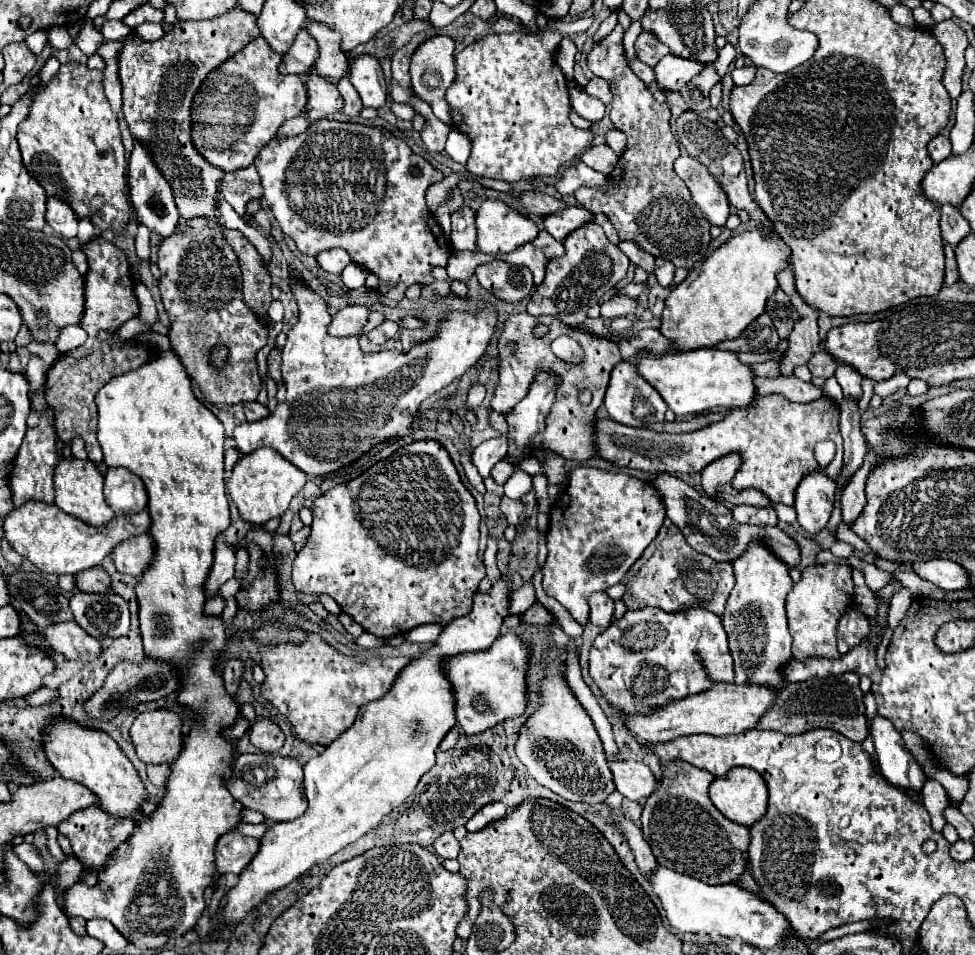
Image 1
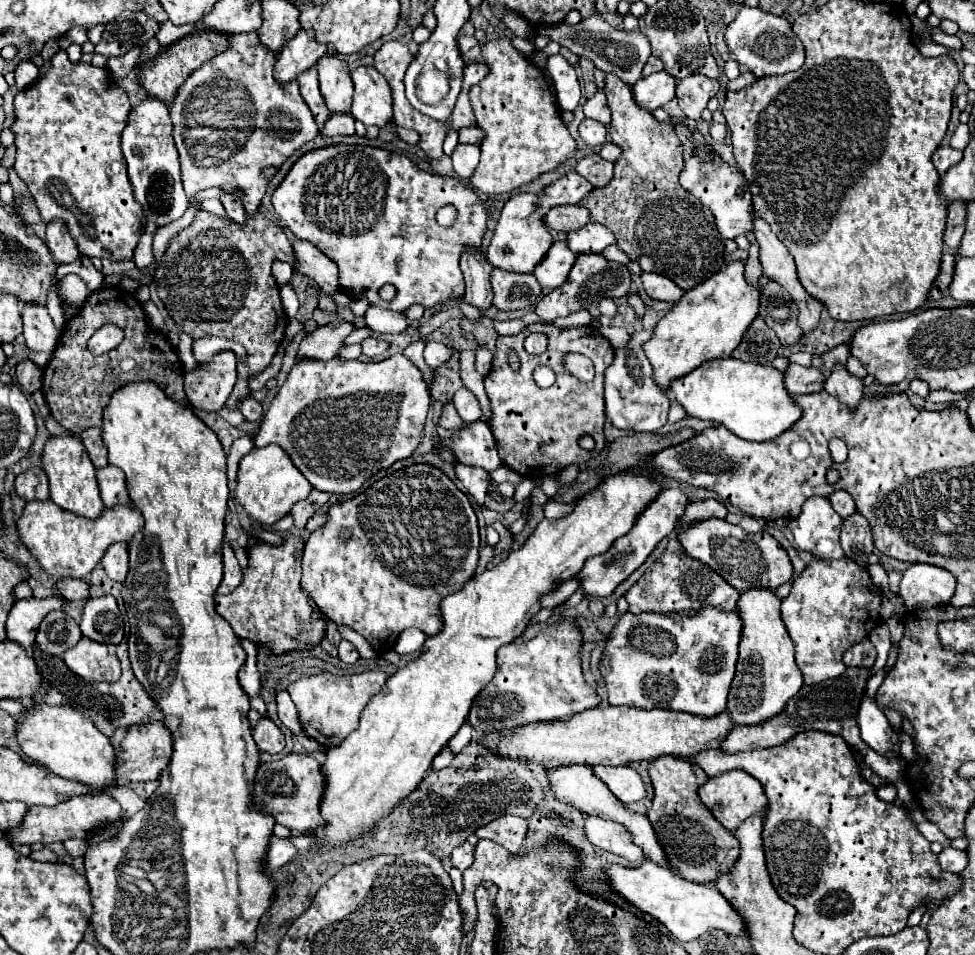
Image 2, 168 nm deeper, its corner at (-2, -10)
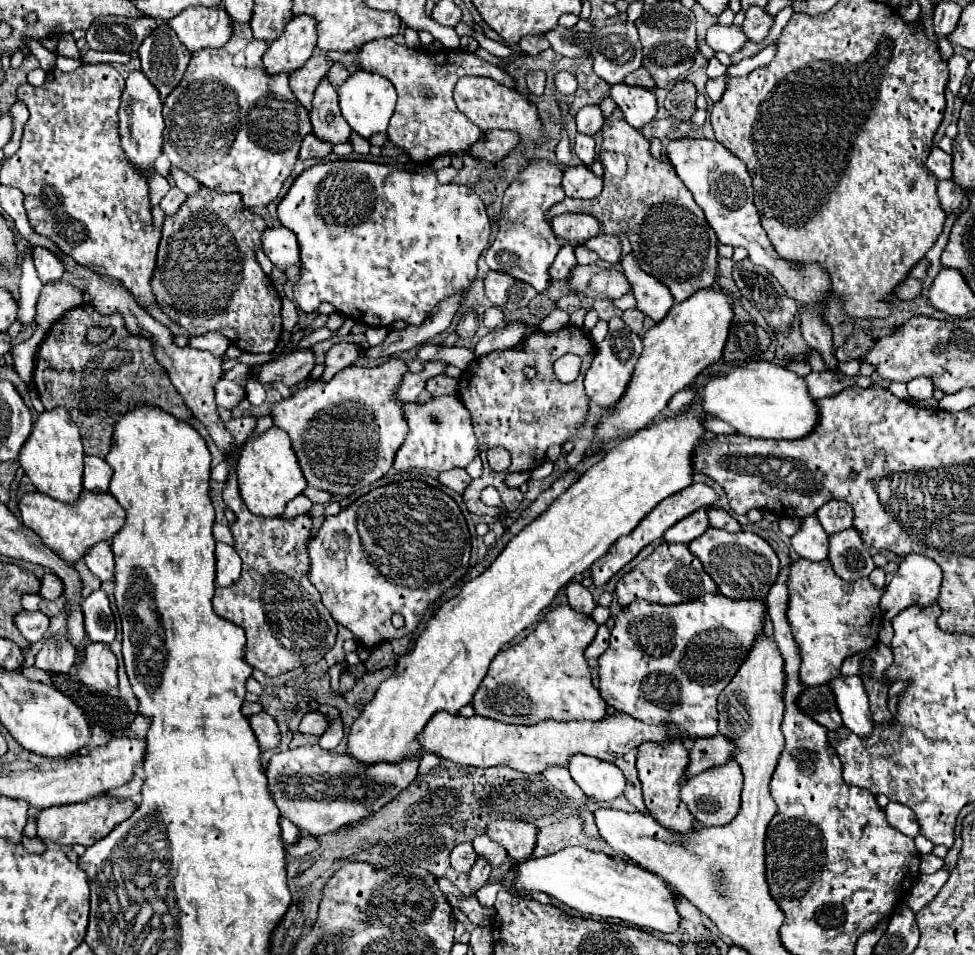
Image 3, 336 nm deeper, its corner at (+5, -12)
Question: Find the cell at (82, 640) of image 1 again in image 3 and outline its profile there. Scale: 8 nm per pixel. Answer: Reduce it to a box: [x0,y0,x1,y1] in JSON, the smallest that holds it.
[75,643,117,691]

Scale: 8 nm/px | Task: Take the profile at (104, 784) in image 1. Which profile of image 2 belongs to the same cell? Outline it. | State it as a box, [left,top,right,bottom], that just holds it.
[16,703,114,787]

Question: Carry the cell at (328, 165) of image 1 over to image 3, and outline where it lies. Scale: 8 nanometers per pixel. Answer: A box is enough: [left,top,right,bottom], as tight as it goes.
[277,159,491,327]

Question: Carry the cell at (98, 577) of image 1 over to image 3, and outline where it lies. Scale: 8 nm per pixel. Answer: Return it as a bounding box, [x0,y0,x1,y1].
[39,573,63,601]

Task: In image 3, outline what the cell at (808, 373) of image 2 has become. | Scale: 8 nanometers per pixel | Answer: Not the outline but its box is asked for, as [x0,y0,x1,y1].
[805,371,855,401]

